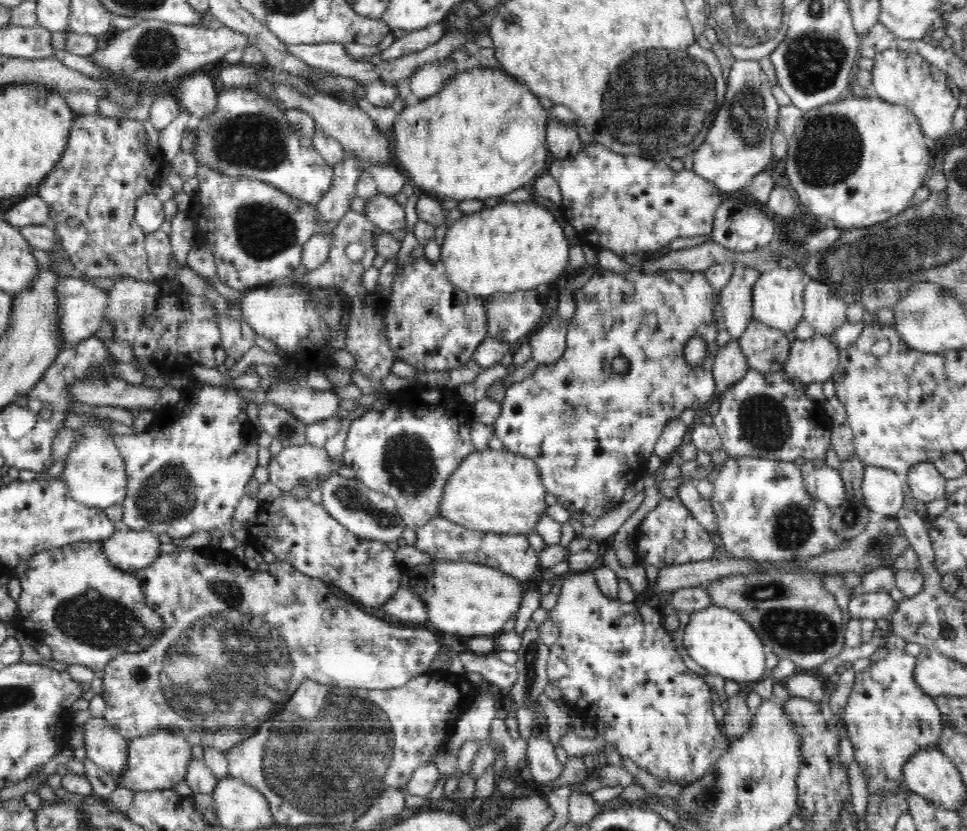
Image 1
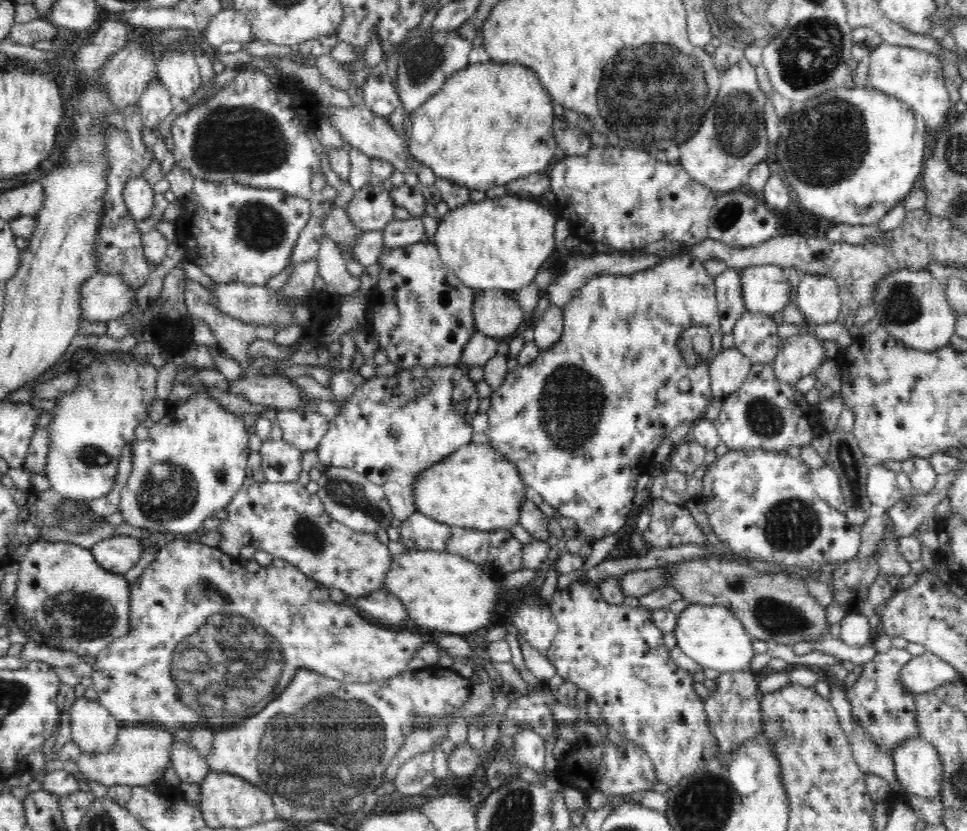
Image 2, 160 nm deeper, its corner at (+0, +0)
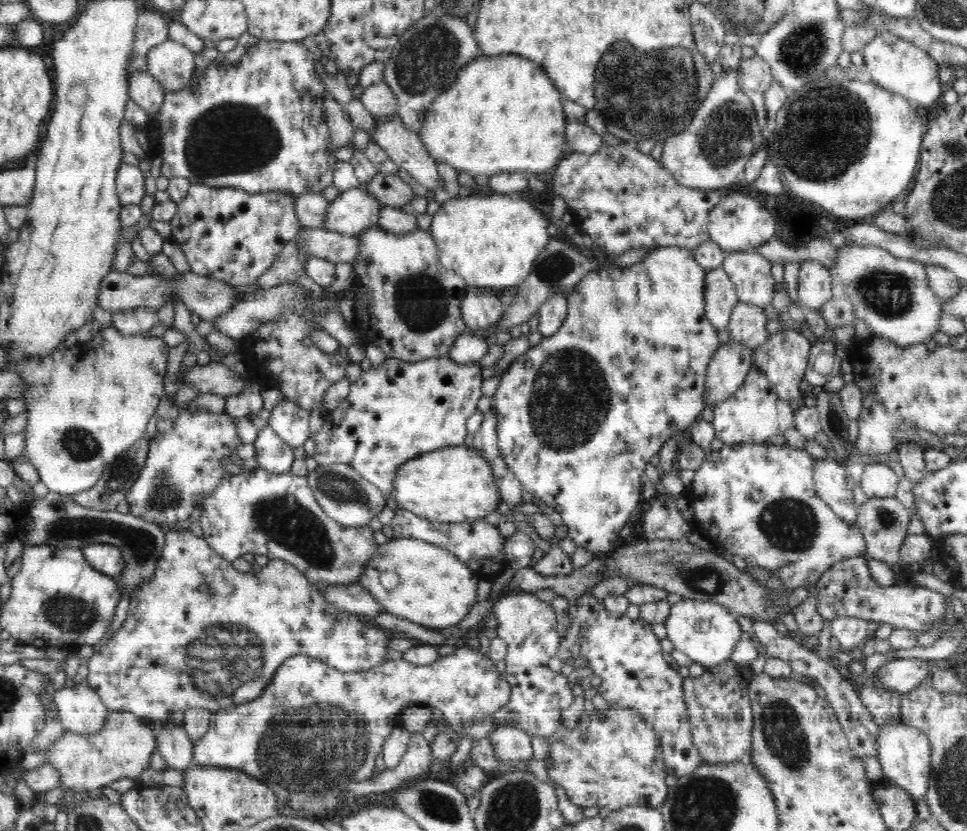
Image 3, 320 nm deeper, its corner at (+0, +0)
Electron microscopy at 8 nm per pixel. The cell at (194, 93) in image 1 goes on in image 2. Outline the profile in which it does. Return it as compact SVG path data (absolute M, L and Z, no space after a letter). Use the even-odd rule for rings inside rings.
M166 49L156 60L157 76L171 96L192 100L202 78L193 53L180 49Z

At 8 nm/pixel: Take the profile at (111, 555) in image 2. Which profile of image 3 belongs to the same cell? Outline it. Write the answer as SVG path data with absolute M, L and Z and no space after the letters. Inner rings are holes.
M95 543L81 550L88 564L105 575L117 577L124 568L122 553L115 545Z

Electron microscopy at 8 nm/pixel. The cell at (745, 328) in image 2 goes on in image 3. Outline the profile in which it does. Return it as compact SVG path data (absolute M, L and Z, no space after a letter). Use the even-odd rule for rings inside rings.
M738 301L727 326L730 340L754 350L767 339L769 333L765 329L766 320L762 308Z

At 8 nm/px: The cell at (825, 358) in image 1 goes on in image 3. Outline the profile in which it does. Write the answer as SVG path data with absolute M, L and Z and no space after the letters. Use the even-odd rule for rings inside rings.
M782 329L775 334L768 334L767 339L752 350L753 366L765 373L778 398L785 400L793 409L804 405L804 397L800 393L800 384L805 379L810 347L810 341L802 333Z

